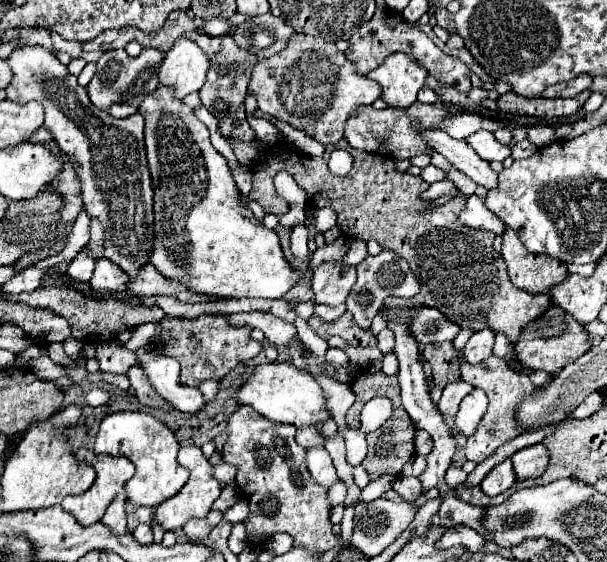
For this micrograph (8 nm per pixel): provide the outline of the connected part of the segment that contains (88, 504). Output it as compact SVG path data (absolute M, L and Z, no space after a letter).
M80 448L80 450L76 452L76 456L88 460L88 462L96 468L98 476L96 476L94 484L92 484L82 496L66 496L66 500L62 502L62 508L64 508L66 512L74 514L74 518L76 518L82 526L90 526L90 524L102 520L102 516L104 516L108 504L114 500L116 492L118 492L118 490L120 490L120 488L134 476L134 464L132 464L128 458L124 458L124 456L94 454L92 450L86 450L86 448Z

